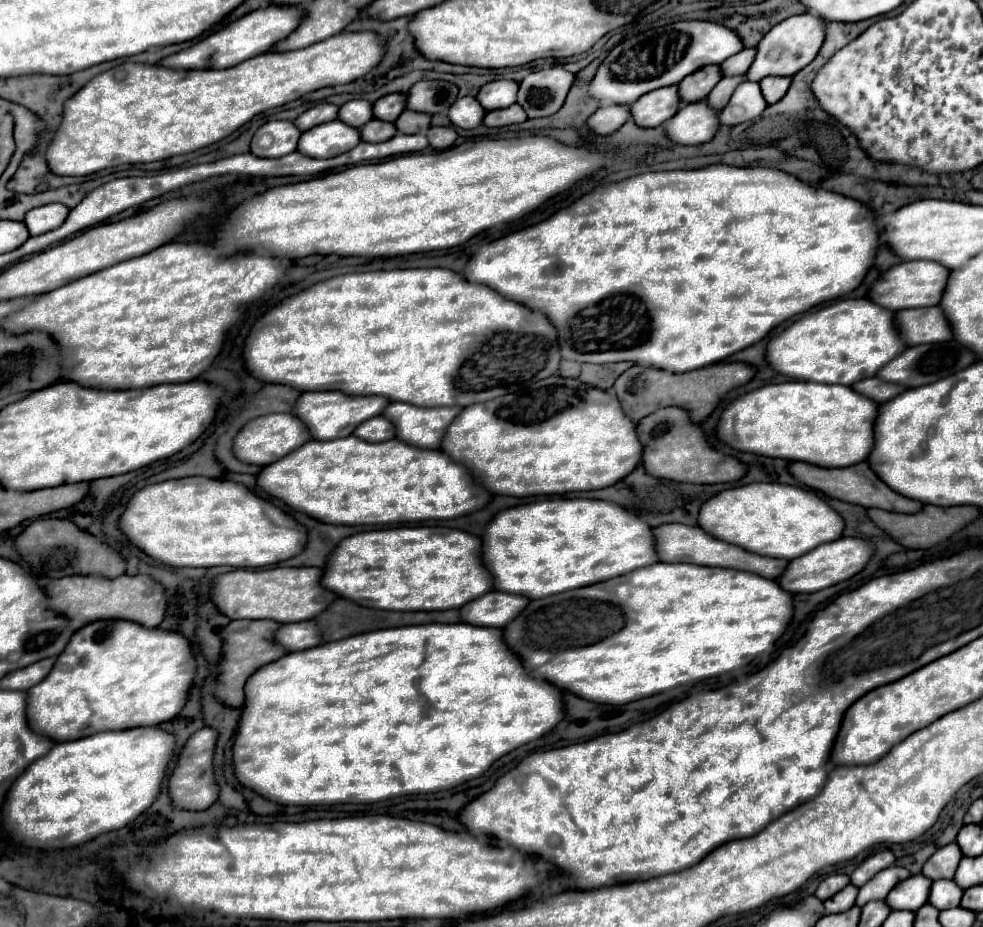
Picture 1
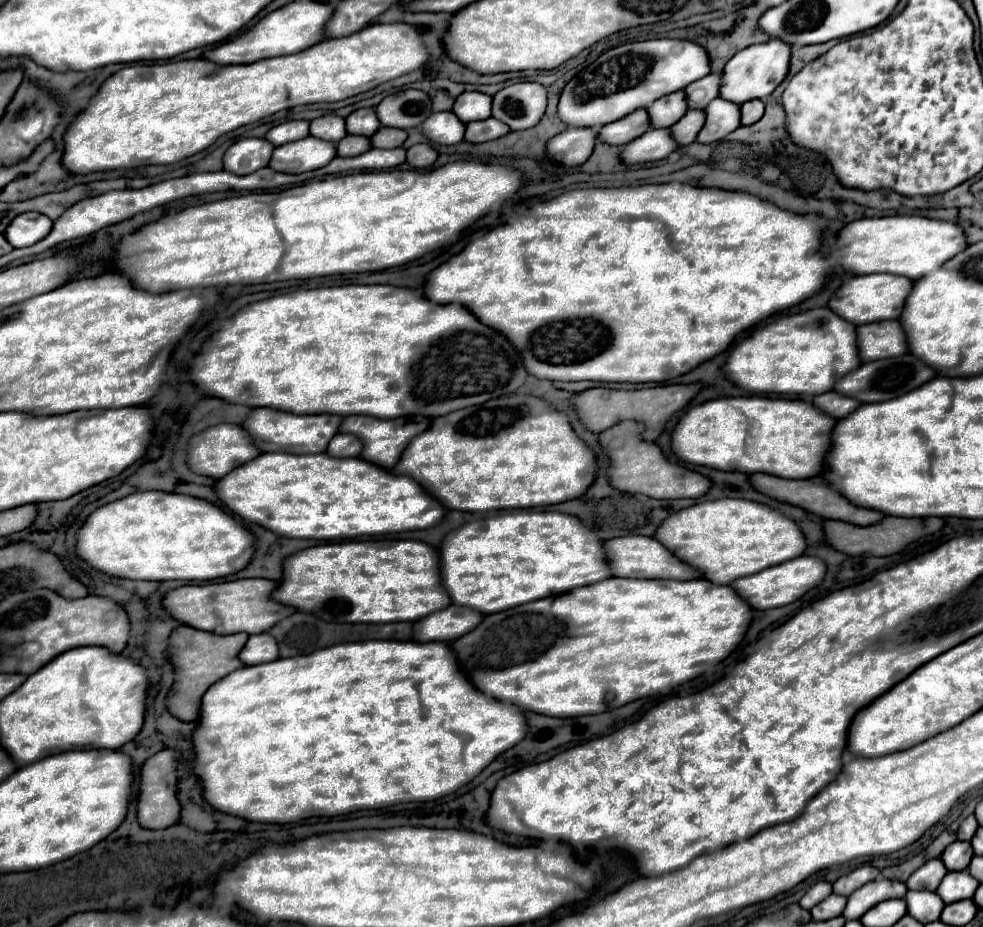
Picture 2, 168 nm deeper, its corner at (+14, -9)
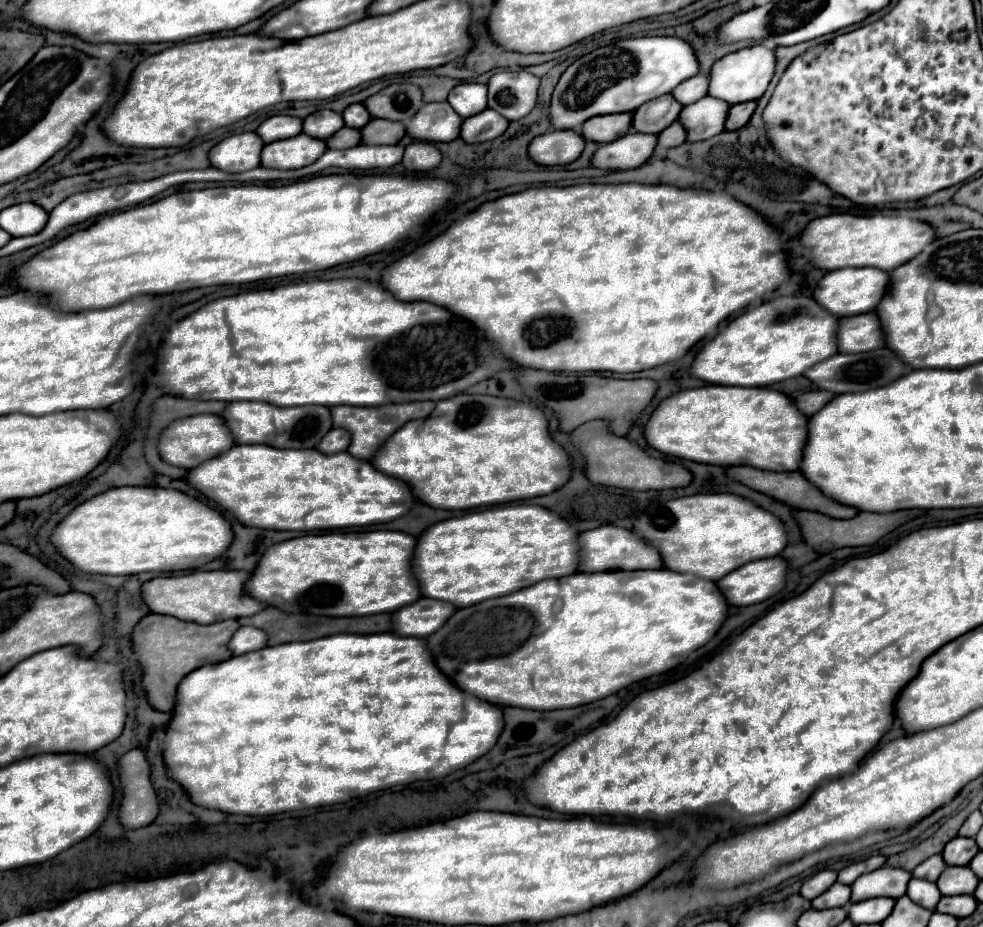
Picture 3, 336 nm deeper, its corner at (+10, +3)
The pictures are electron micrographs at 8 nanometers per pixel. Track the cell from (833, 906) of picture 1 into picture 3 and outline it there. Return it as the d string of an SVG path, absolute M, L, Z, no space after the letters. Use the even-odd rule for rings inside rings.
M835 882L829 890L825 890L821 896L817 896L813 902L815 910L825 910L825 908L841 908L847 906L851 898L851 888L845 884Z

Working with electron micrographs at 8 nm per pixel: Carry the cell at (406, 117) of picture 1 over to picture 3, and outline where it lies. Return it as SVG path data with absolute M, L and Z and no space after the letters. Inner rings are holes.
M369 120L361 128L361 144L397 144L405 136L405 124L389 120Z

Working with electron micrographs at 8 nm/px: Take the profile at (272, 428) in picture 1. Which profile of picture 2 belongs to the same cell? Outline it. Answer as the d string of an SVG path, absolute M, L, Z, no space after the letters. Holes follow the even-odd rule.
M219 424L219 426L211 426L205 432L201 432L199 436L195 436L189 444L189 468L197 474L205 474L211 478L223 478L225 474L233 472L237 466L257 458L257 454L261 454L261 450L253 444L253 438L249 436L249 432L245 432L243 426L239 424Z

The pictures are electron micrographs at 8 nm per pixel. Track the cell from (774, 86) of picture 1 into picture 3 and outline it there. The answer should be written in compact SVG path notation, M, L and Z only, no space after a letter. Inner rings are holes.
M743 102L743 104L735 104L729 108L729 116L725 120L725 130L737 130L743 128L745 122L749 122L753 110L755 110L755 102Z

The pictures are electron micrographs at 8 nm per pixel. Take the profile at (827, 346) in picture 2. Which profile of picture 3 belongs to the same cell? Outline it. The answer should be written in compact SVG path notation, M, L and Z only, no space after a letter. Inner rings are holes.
M779 296L771 298L737 318L733 318L725 328L721 328L711 340L707 340L701 350L695 354L691 364L691 376L709 384L721 386L771 386L775 382L783 382L787 378L795 378L805 374L817 362L837 354L835 330L839 318L823 310L809 296Z

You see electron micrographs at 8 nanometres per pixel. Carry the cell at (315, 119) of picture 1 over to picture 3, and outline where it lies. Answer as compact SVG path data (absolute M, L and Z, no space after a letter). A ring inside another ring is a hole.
M271 116L257 128L257 134L261 136L263 144L269 144L273 140L285 140L297 136L301 132L301 124L303 120L293 116Z

